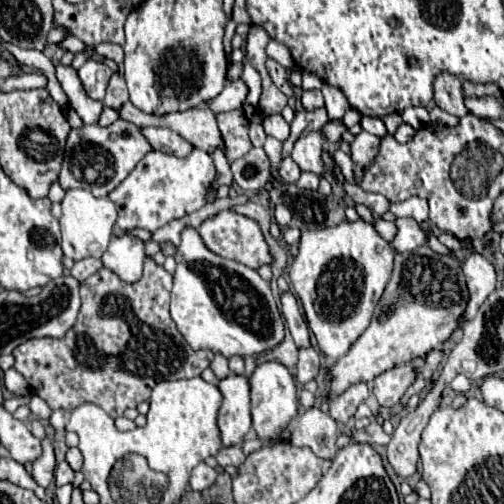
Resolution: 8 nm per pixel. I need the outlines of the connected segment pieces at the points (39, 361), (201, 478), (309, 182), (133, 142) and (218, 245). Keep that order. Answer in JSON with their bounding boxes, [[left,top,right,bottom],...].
[[13,258,213,418],[189,462,217,490],[297,172,319,190],[59,120,151,196],[199,210,273,268]]

